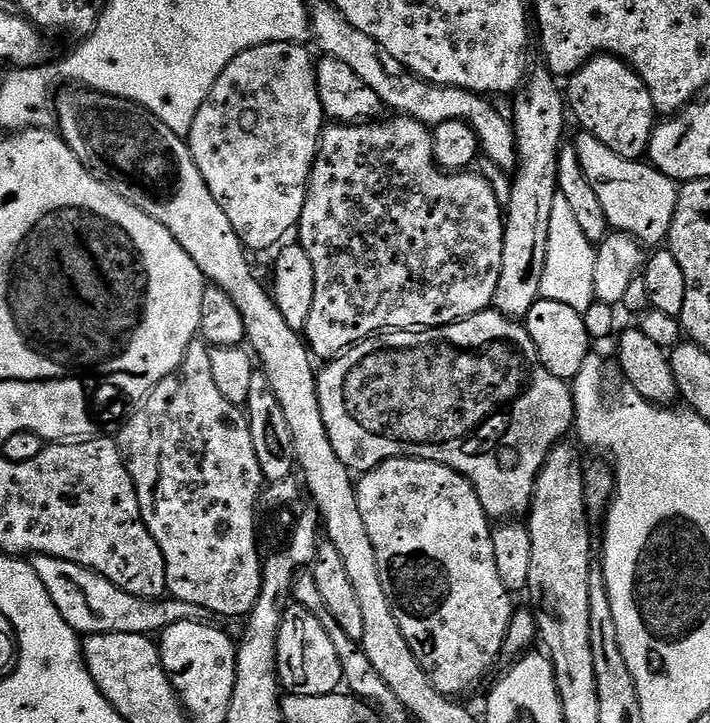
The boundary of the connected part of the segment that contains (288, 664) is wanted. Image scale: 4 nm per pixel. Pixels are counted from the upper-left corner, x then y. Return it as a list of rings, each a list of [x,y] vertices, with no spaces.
[[[298,603],[285,608],[276,647],[276,674],[288,694],[330,694],[341,687],[342,666],[330,637],[318,618]]]

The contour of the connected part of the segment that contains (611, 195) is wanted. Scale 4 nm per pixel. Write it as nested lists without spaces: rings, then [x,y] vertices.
[[[583,130],[577,133],[574,147],[578,154],[578,162],[582,162],[582,174],[586,174],[586,182],[590,182],[594,194],[598,194],[598,202],[606,214],[609,229],[624,232],[644,246],[663,245],[674,222],[677,181],[653,168],[651,163],[614,154],[614,150],[598,142],[594,134]]]

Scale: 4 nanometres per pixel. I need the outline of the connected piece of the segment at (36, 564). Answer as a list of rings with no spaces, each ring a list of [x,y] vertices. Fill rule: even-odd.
[[[32,556],[30,563],[34,574],[42,578],[42,586],[46,586],[46,594],[50,594],[50,602],[58,606],[58,614],[66,618],[66,622],[77,634],[85,637],[93,634],[159,634],[171,624],[178,622],[201,622],[209,619],[209,612],[202,606],[194,606],[190,602],[182,602],[171,598],[147,600],[134,594],[126,594],[124,588],[114,586],[102,574],[89,568],[78,566],[74,562],[66,562],[53,556]]]

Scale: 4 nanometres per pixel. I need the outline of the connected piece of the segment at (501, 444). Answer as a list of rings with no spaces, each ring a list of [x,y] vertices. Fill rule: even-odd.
[[[495,310],[479,312],[470,318],[441,328],[393,330],[369,336],[367,340],[356,344],[336,359],[327,361],[319,369],[316,385],[318,386],[318,406],[322,406],[322,422],[326,422],[326,434],[330,434],[330,446],[334,446],[334,454],[342,458],[349,472],[363,474],[388,460],[397,458],[433,460],[442,466],[452,468],[472,483],[482,502],[482,510],[492,522],[506,522],[511,518],[527,517],[532,506],[536,479],[550,450],[567,437],[564,436],[567,432],[573,431],[576,423],[576,407],[569,381],[554,378],[554,374],[550,374],[546,366],[542,366],[542,358],[538,358],[538,350],[530,338],[527,327],[519,319],[503,316],[501,312]]]

